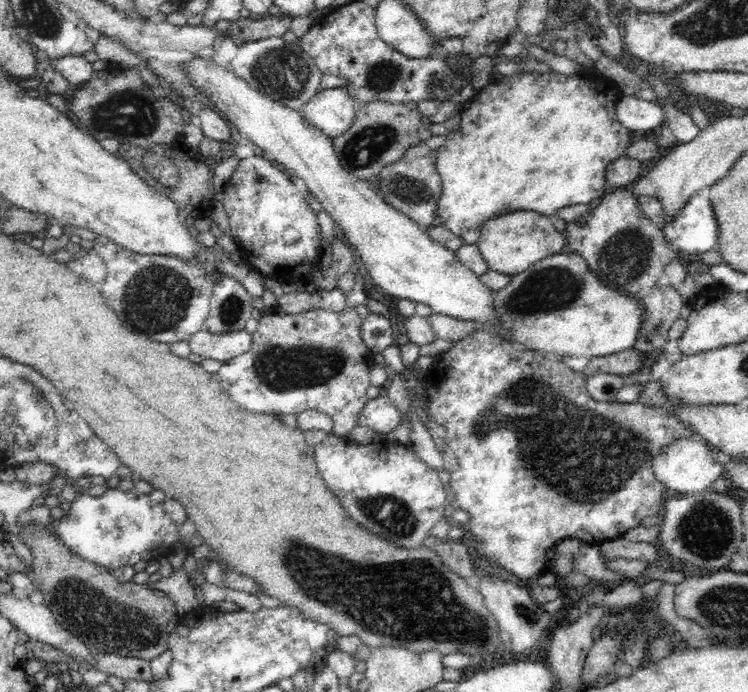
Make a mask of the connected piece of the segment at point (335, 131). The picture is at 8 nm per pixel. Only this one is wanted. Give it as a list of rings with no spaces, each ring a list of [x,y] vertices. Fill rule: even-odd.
[[[343,87],[317,93],[303,106],[302,116],[331,139],[352,126],[359,105]]]

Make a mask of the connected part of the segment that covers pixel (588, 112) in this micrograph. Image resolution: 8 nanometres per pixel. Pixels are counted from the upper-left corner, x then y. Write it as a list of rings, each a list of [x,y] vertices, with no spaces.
[[[554,72],[506,75],[506,78],[502,82],[498,82],[498,84],[490,84],[488,82],[488,86],[482,87],[480,94],[476,98],[470,98],[472,102],[464,103],[464,110],[460,110],[462,119],[460,130],[448,134],[444,145],[437,150],[436,167],[438,175],[442,180],[442,196],[438,199],[437,206],[437,224],[450,230],[452,234],[460,236],[462,243],[477,244],[484,222],[490,216],[494,216],[494,214],[502,214],[503,212],[518,209],[529,209],[543,216],[553,216],[558,210],[567,206],[574,206],[576,204],[588,205],[596,200],[596,198],[600,199],[600,196],[604,196],[607,190],[605,170],[610,163],[624,155],[632,144],[632,136],[630,135],[632,129],[626,128],[617,119],[616,106],[618,99],[622,96],[618,85],[607,82],[607,79],[604,79],[602,75],[598,75],[598,80],[604,82],[604,84],[596,86],[596,78],[588,78],[588,76],[584,76],[584,78],[568,78],[568,76],[554,74]]]

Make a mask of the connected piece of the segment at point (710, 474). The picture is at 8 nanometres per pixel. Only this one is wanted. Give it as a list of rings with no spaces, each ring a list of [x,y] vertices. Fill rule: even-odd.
[[[693,437],[676,438],[666,445],[658,457],[653,461],[654,476],[670,492],[698,492],[700,489],[710,487],[720,476],[725,474],[725,465],[728,457],[702,440]]]

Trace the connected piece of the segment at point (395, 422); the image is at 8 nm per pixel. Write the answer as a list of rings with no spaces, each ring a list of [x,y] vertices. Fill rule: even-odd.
[[[379,394],[376,398],[366,401],[357,425],[372,428],[377,433],[389,433],[396,426],[400,426],[400,412],[388,398],[382,398]]]

